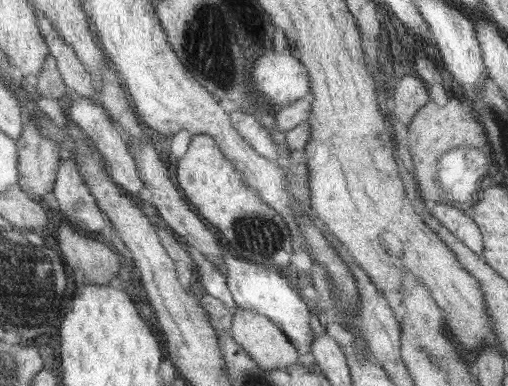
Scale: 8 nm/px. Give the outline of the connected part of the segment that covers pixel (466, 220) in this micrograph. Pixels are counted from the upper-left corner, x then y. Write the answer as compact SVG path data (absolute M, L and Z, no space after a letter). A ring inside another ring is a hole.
M434 204L432 208L432 216L448 230L452 232L462 244L466 244L466 248L470 248L476 256L482 256L482 232L478 230L476 222L470 218L470 214L466 210L458 210L454 206L448 204Z

